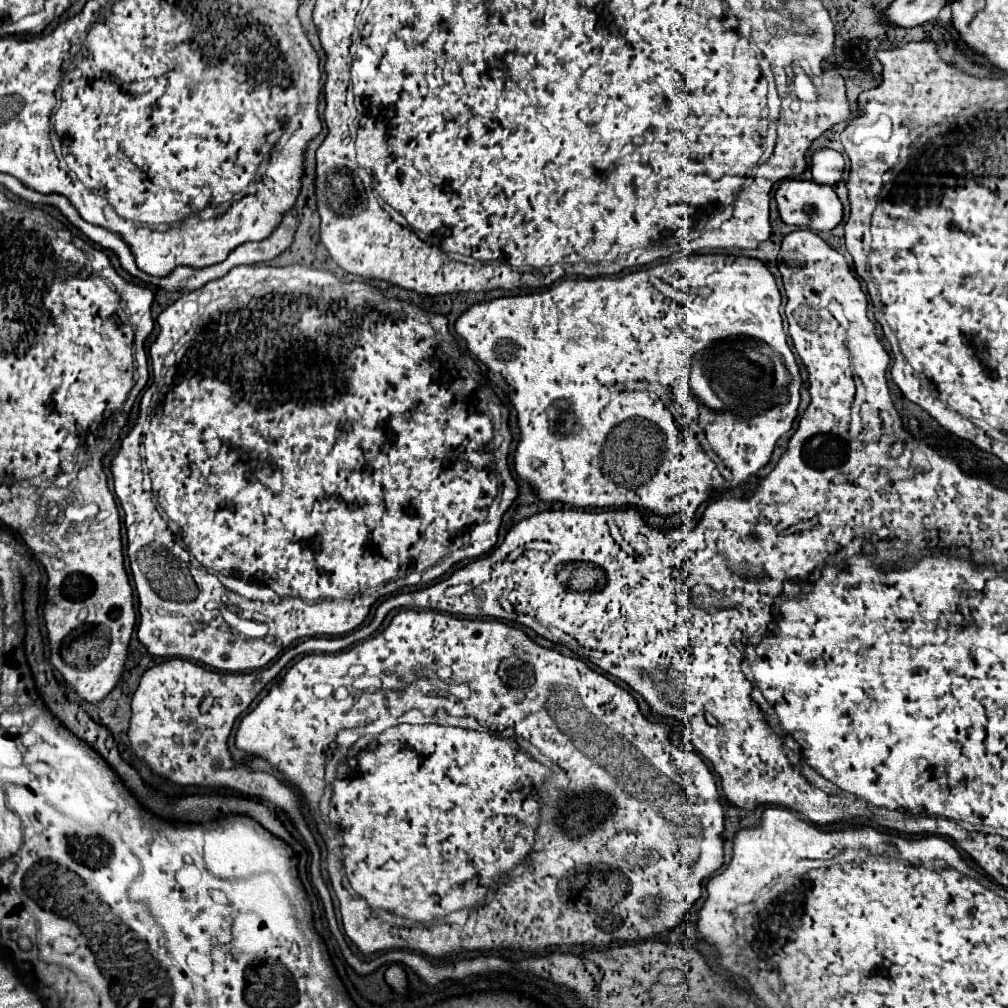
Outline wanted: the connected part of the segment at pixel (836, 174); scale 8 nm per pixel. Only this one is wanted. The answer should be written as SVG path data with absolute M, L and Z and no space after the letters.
M825 148L825 150L819 150L813 154L811 174L813 174L815 182L833 186L843 180L843 170L845 170L845 160L839 152Z

